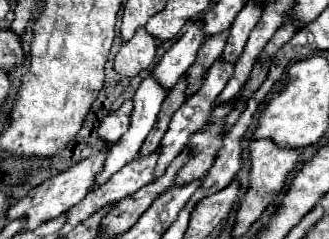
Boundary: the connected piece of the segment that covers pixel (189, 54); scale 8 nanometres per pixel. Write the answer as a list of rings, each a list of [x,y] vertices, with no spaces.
[[[201,19],[193,21],[187,27],[187,31],[181,35],[181,39],[171,49],[167,49],[163,59],[157,63],[153,75],[163,87],[171,89],[177,83],[177,79],[193,65],[193,61],[197,59],[197,51],[205,41],[203,29],[205,23]]]

